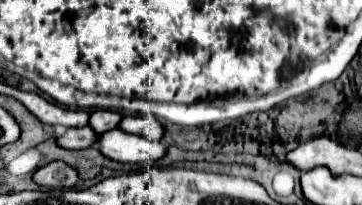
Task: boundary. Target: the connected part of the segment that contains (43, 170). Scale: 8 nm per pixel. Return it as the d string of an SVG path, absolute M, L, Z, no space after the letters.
M52 161L44 167L40 167L36 173L34 173L34 181L42 187L58 187L58 189L70 189L78 183L80 175L74 167L62 163L62 161Z

